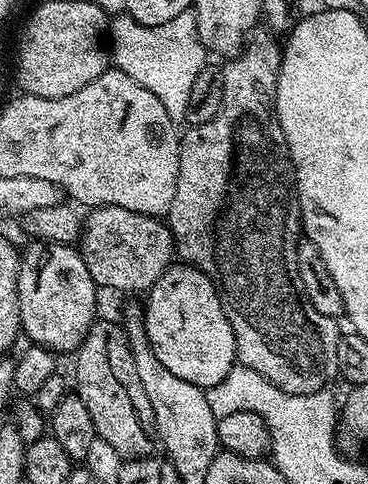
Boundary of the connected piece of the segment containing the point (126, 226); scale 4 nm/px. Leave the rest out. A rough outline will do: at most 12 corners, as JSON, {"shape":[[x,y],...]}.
{"shape":[[84,215],[79,253],[99,288],[148,292],[174,261],[161,218]]}

